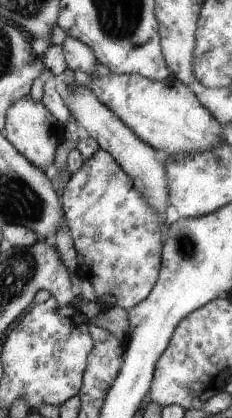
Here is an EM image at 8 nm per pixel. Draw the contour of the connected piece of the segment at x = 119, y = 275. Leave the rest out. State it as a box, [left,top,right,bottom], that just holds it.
[62,148,165,313]

